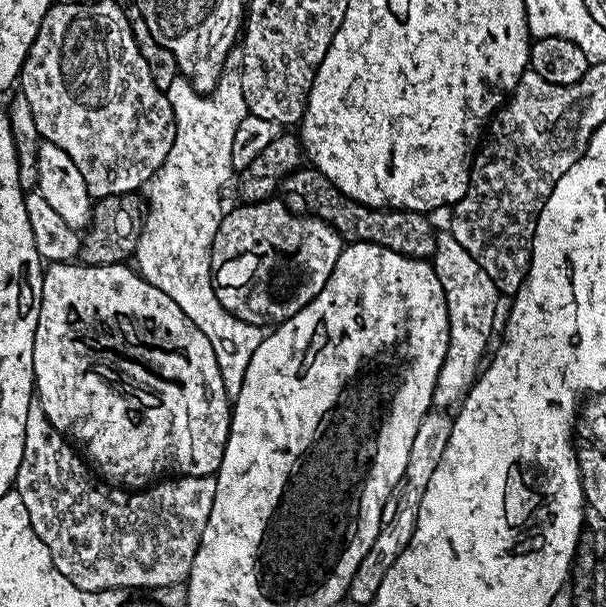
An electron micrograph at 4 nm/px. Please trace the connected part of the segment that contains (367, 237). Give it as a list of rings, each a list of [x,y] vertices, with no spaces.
[[[310,165],[300,167],[299,170],[294,171],[288,179],[283,180],[281,191],[285,196],[287,206],[290,207],[292,211],[316,215],[318,219],[329,224],[347,243],[361,242],[381,245],[385,249],[393,249],[393,253],[401,253],[402,255],[413,257],[414,259],[430,260],[432,256],[434,256],[437,231],[436,228],[431,228],[431,223],[427,220],[430,218],[428,218],[424,212],[372,209],[365,205],[361,205],[357,201],[345,197],[345,193],[341,193],[337,189],[337,185],[333,185],[333,181],[329,181],[329,177],[325,177],[321,172],[315,170],[315,168]]]

